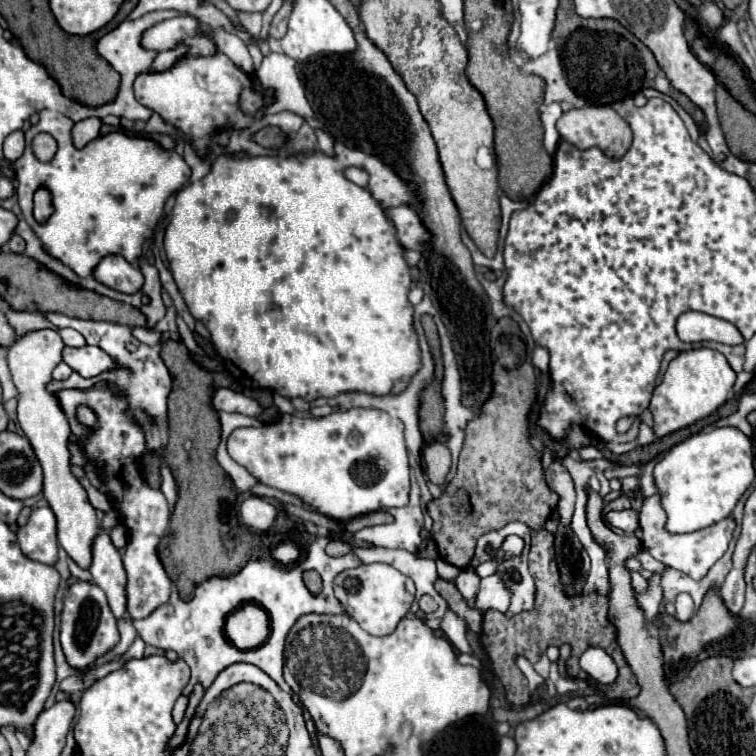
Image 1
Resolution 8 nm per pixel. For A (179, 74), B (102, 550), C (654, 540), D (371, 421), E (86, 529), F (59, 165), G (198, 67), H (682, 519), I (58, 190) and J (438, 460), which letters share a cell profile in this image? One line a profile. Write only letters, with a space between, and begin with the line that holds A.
A G
B
C
D
E
F I
H
J

